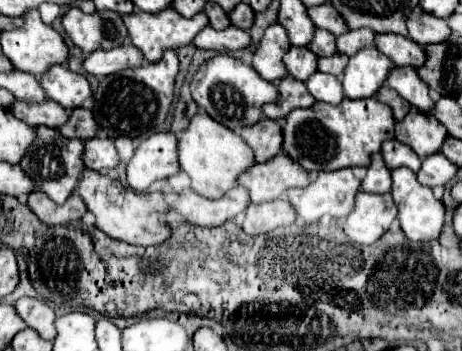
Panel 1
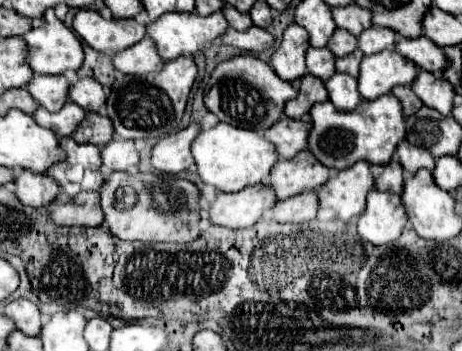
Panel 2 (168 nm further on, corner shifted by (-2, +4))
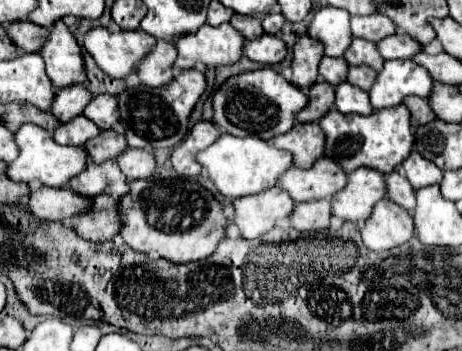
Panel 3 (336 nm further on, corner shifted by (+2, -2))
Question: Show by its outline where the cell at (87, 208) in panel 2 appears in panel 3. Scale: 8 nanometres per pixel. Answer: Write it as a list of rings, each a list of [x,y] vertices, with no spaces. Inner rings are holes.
[[[106,194],[92,198],[92,210],[74,216],[74,230],[90,242],[112,240],[122,230],[122,220],[118,220],[118,200]]]

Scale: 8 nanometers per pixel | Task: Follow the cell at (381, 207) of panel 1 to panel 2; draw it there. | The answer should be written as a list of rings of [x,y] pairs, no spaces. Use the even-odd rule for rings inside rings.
[[[370,190],[368,206],[358,216],[358,234],[372,244],[386,244],[400,236],[406,222],[408,216],[398,194]]]

